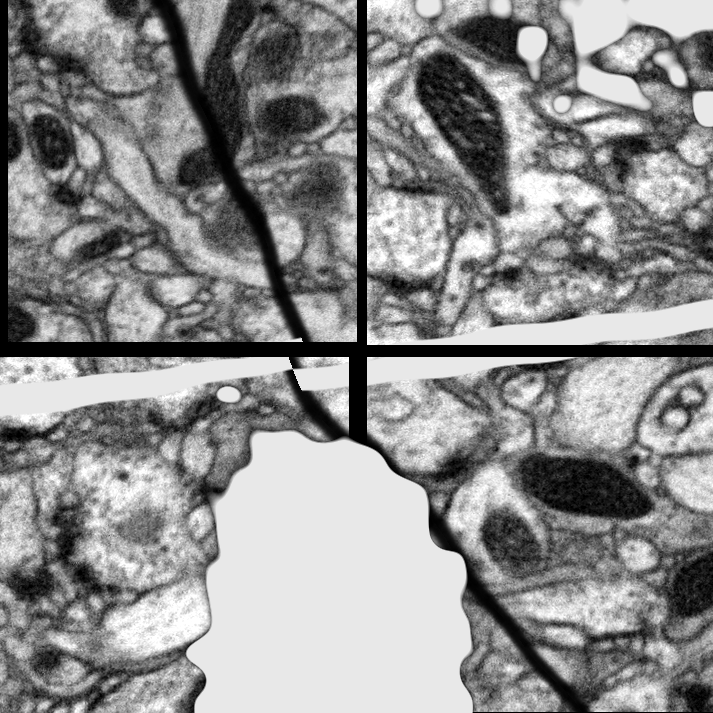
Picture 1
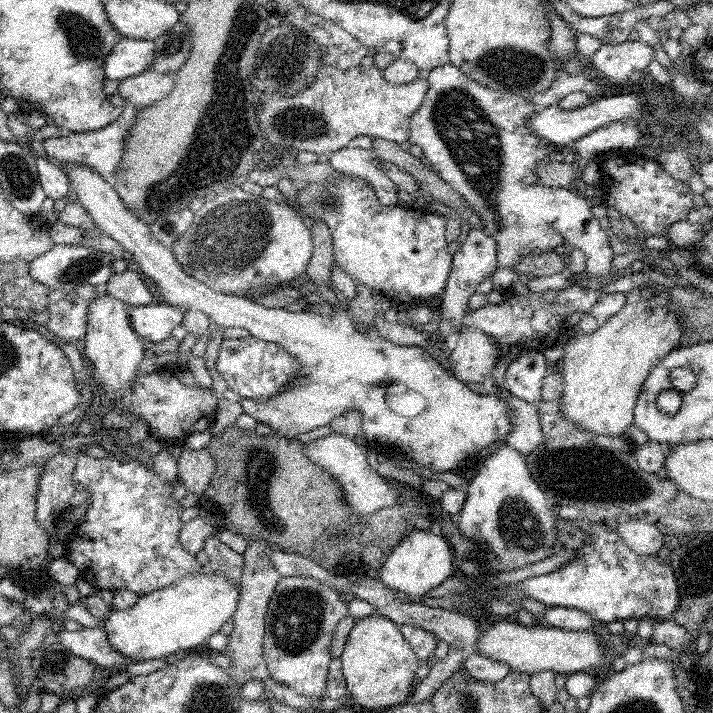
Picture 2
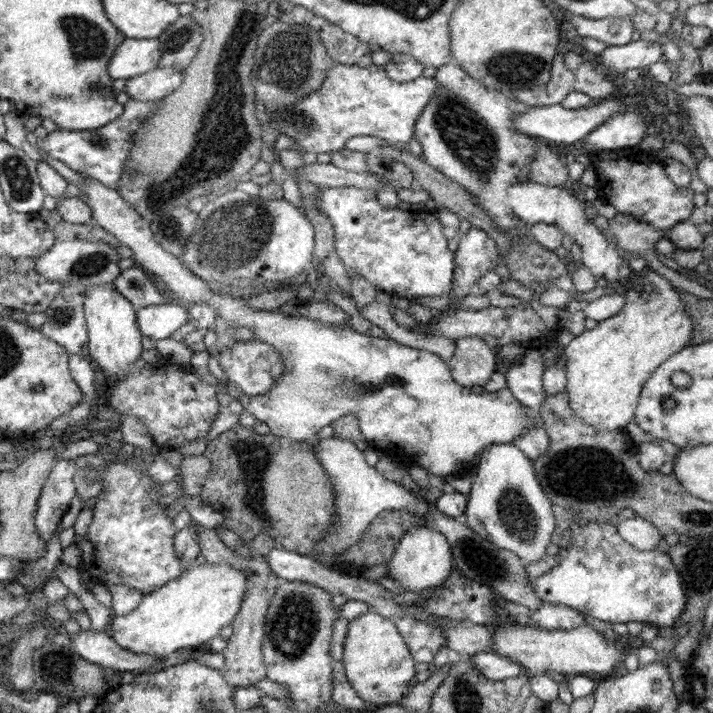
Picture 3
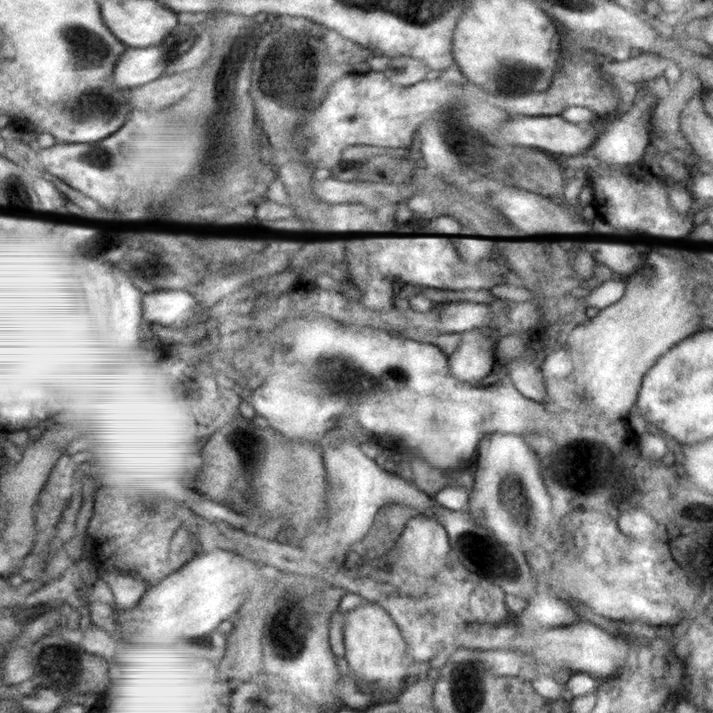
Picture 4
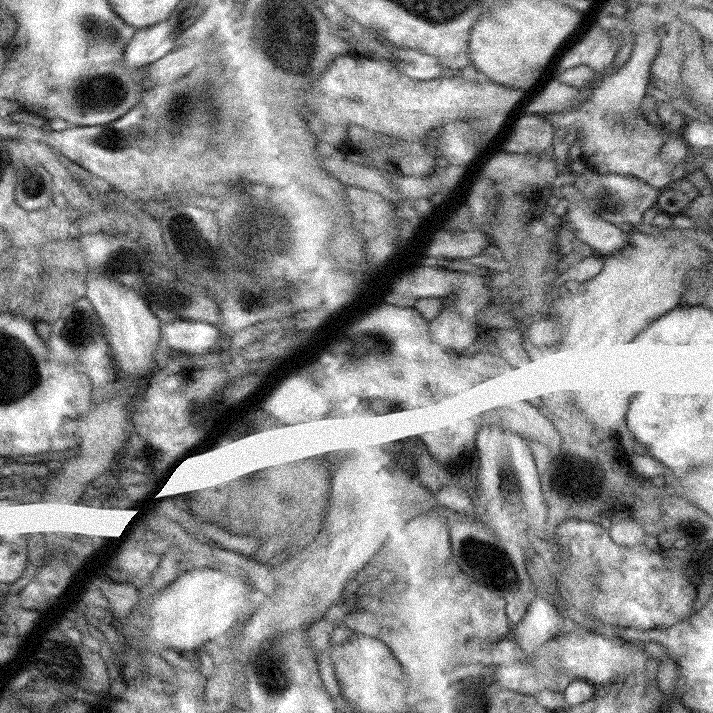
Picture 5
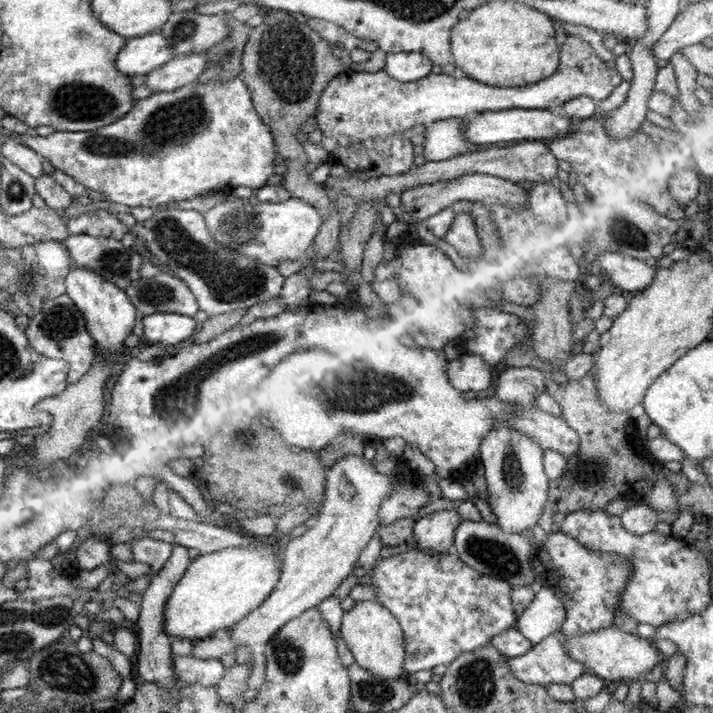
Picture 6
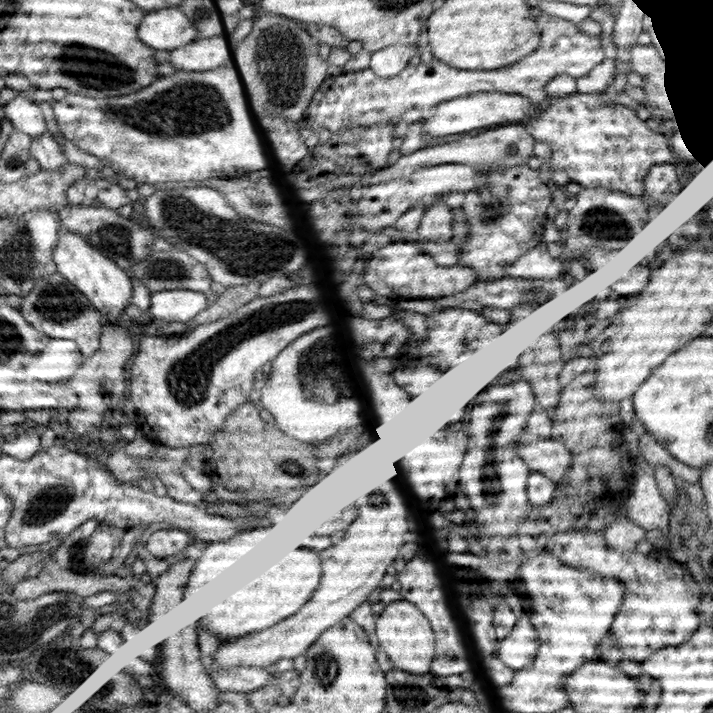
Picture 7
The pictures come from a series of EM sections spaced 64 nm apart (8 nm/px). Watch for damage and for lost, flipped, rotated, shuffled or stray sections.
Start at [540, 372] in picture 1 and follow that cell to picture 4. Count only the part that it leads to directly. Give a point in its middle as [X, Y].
[529, 380]

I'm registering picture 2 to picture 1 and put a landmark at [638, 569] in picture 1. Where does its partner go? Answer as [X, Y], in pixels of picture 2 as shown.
[642, 553]

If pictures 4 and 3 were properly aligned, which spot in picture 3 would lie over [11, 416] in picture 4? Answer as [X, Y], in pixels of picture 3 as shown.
[11, 422]

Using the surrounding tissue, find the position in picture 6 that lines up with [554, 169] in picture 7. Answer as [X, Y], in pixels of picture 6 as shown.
[573, 187]

